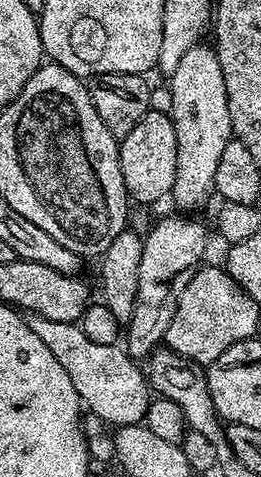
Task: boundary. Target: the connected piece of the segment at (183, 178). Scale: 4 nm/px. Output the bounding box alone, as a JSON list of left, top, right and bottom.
[168,42,232,213]

